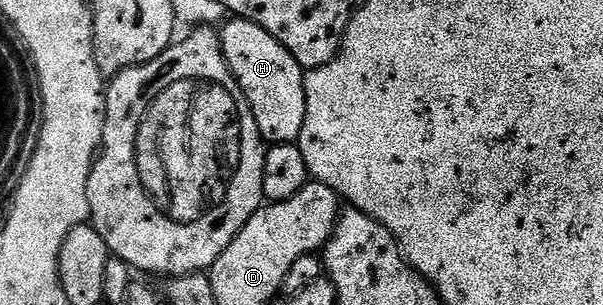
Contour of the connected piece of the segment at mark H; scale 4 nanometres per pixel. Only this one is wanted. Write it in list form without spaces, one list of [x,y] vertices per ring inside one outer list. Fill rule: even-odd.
[[[229,18],[219,36],[224,60],[254,113],[258,133],[265,144],[296,143],[302,133],[302,121],[306,121],[305,68],[300,67],[292,54],[277,39],[270,37],[266,29],[249,19]]]

